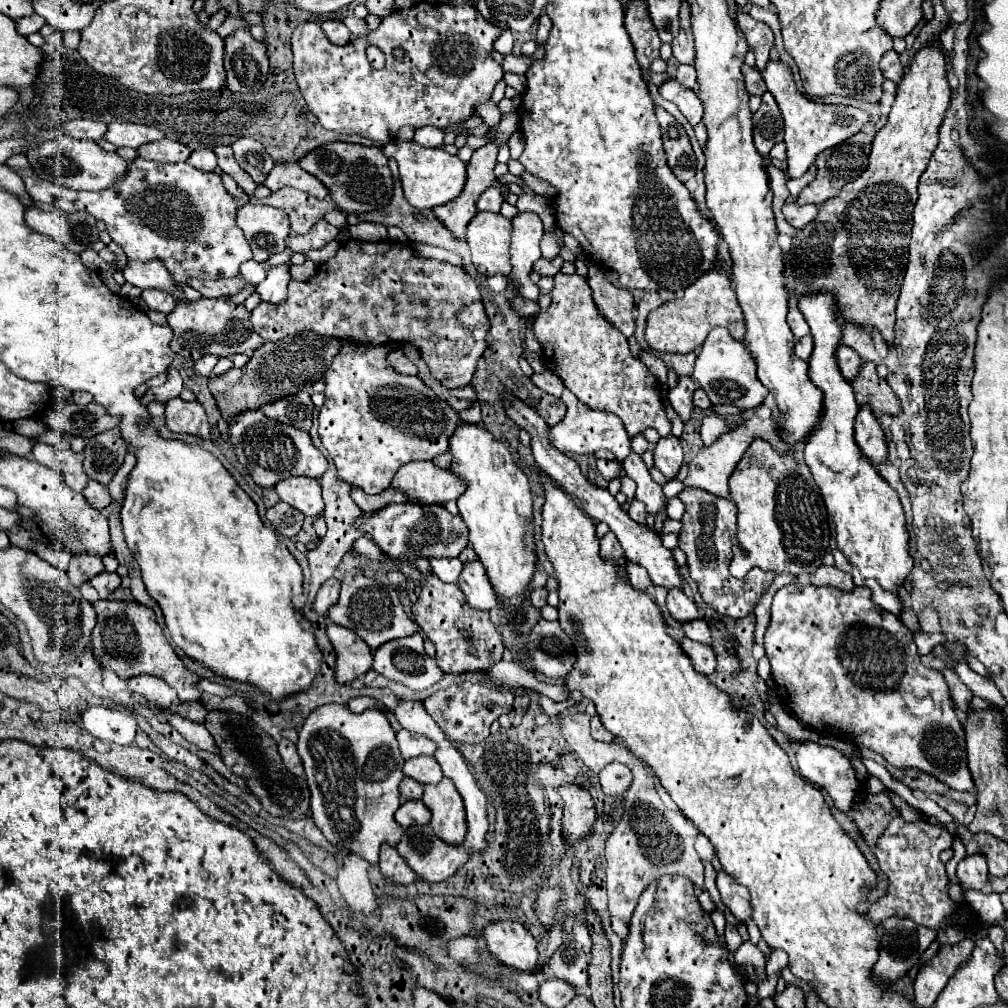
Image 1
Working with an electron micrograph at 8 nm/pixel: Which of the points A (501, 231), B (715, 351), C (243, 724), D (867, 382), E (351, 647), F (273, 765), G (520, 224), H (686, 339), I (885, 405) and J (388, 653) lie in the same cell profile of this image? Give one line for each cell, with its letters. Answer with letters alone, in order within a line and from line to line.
A
B
C F
D I
E
G
H
J

